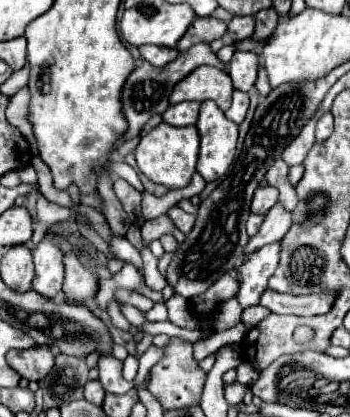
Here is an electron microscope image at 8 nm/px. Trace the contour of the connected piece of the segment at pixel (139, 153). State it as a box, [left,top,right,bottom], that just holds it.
[135,123,199,189]

